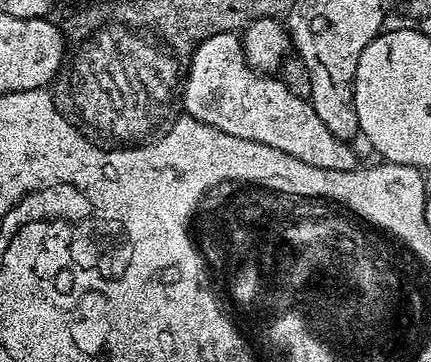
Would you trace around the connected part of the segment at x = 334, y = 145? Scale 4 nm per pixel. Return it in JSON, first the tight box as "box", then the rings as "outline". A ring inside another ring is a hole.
{"box":[182,34,357,172],"outline":[[[219,34],[202,40],[196,46],[186,66],[186,77],[182,82],[182,110],[187,117],[196,118],[199,122],[210,124],[222,132],[238,136],[242,140],[254,140],[280,152],[286,152],[306,164],[314,164],[314,168],[339,168],[344,172],[357,169],[356,154],[347,141],[341,140],[322,124],[318,112],[312,110],[311,101],[307,97],[299,98],[297,91],[289,88],[287,81],[276,79],[267,73],[256,70],[246,60],[244,43],[236,34]]]}

